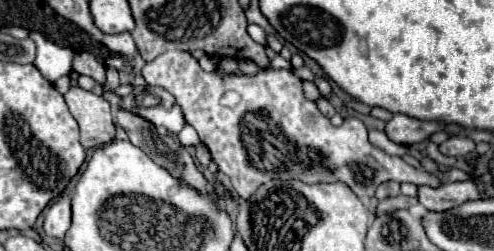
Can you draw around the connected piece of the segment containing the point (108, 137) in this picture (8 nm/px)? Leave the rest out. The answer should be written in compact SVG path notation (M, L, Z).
M75 85L65 93L65 103L79 123L81 145L85 149L103 147L115 139L113 113L105 97Z

